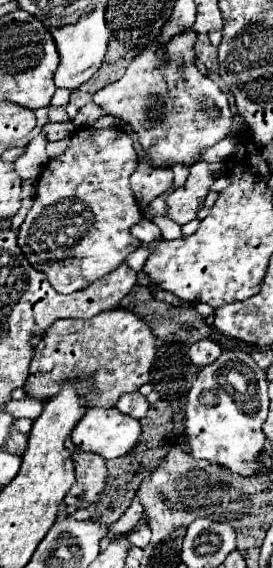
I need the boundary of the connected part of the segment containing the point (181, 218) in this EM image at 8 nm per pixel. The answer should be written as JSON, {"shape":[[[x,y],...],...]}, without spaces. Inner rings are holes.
{"shape":[[[197,162],[191,166],[191,174],[183,186],[179,186],[175,192],[167,198],[167,216],[177,224],[187,224],[195,220],[197,210],[205,202],[205,196],[209,192],[209,186],[215,182],[215,178],[207,170],[207,162]]]}

